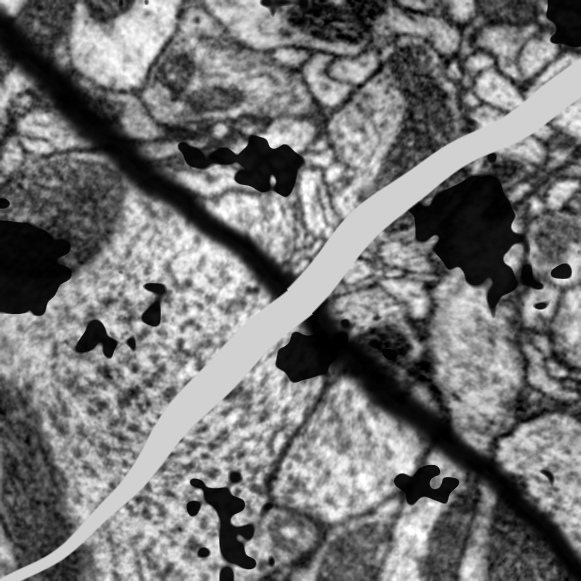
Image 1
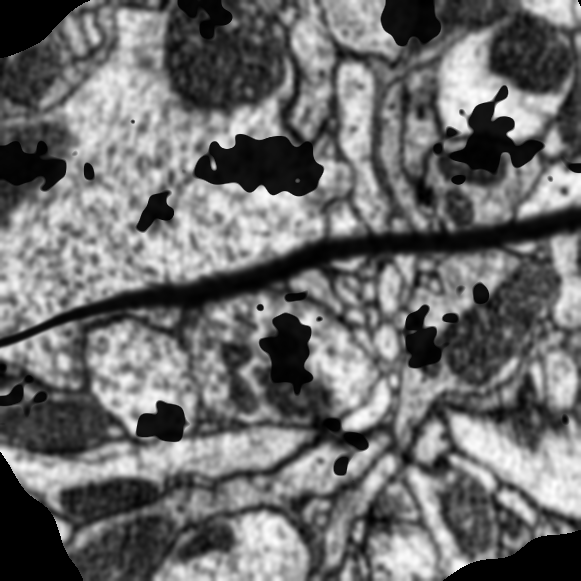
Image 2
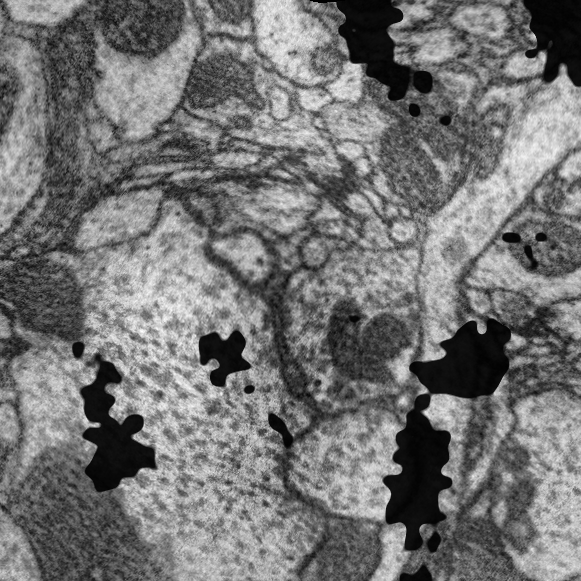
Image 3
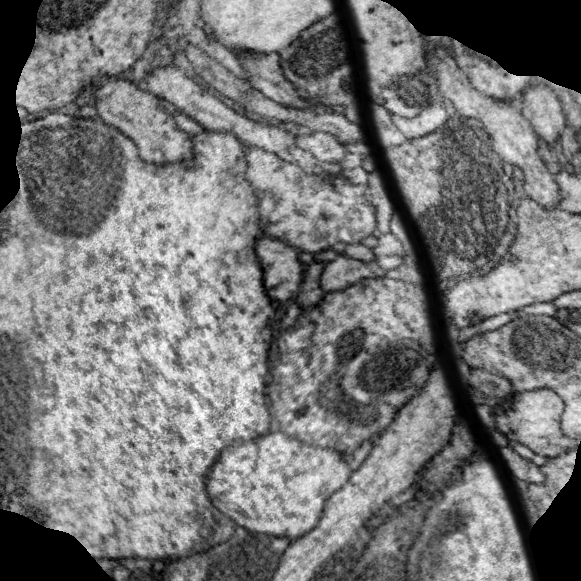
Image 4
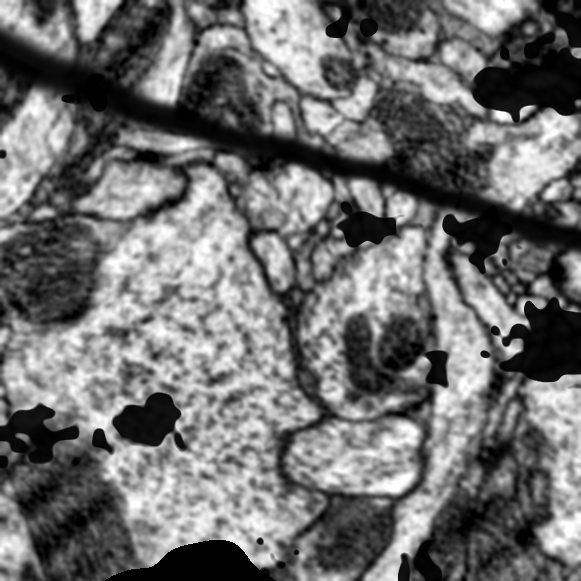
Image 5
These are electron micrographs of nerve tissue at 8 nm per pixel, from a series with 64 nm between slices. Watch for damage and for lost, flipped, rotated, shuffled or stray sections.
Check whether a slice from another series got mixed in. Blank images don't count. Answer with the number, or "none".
none

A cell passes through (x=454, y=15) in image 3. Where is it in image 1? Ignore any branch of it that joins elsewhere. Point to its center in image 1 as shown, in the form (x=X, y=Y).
(x=459, y=0)

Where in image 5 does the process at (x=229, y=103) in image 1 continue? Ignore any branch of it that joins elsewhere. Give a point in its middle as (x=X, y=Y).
(x=238, y=118)

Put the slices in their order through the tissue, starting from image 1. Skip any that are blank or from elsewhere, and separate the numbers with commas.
1, 2, 4, 5, 3

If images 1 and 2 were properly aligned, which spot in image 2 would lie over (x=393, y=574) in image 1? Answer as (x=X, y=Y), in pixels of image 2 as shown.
(x=70, y=463)

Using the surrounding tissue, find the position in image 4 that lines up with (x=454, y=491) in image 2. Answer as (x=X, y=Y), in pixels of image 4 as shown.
(x=520, y=338)

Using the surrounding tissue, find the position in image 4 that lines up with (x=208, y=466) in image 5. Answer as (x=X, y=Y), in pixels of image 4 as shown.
(x=143, y=445)

